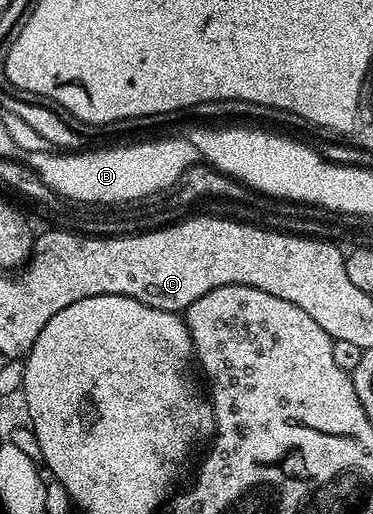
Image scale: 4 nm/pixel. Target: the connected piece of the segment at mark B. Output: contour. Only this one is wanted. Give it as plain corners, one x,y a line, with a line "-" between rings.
186,136
180,138
162,138
148,142
137,142
135,146
115,145
111,148
95,148
89,152
23,152
20,159
21,165
27,171
33,172
38,181
47,190
54,190
64,198
149,198
157,195
157,190
166,190
174,181
181,179
186,170
200,162
200,157
194,144
190,143

